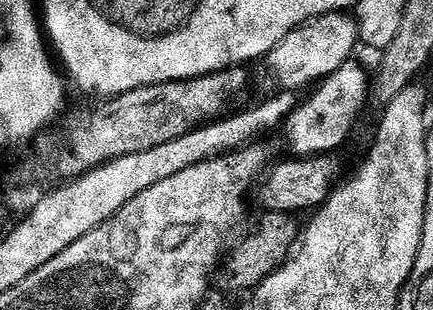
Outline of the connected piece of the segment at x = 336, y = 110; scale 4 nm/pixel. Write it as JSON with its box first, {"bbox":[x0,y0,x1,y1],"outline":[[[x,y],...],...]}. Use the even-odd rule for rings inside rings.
{"bbox":[285,62,369,158],"outline":[[[356,62],[343,64],[324,80],[318,81],[310,89],[311,96],[303,96],[292,112],[288,113],[285,121],[287,128],[287,144],[291,147],[290,155],[295,158],[314,158],[324,154],[334,153],[334,148],[339,147],[349,136],[355,126],[355,119],[359,116],[359,111],[369,104],[369,74]]]}

